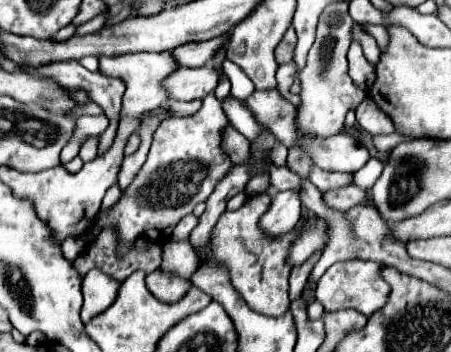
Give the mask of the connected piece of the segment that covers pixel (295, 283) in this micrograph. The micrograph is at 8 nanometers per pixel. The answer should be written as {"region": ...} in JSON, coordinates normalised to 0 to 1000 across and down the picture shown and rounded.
{"region":[[[701,724],[696,736],[687,736],[687,747],[678,747],[678,759],[652,759],[652,770],[643,776],[643,861],[656,855],[678,810],[678,793],[687,781],[687,759],[696,759],[696,747],[705,741],[710,724]]]}

